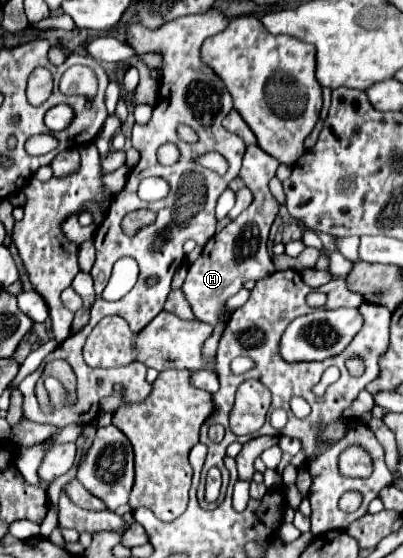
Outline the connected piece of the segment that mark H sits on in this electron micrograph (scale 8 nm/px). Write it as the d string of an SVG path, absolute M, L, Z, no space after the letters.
M257 145L247 147L239 177L253 191L255 199L235 221L231 221L227 227L223 227L219 233L215 233L207 241L199 259L189 265L187 279L183 283L183 293L193 309L193 315L199 321L205 321L213 327L221 321L227 321L229 319L229 313L225 313L227 299L233 297L245 285L245 281L265 277L275 271L273 261L267 253L267 235L269 235L271 223L277 215L279 203L271 195L267 183L271 177L275 177L277 167L279 167L279 161L275 157L267 155L261 147L257 147Z

